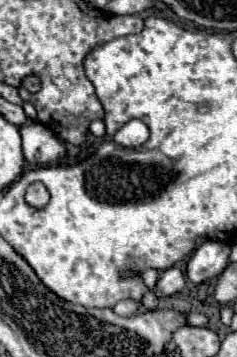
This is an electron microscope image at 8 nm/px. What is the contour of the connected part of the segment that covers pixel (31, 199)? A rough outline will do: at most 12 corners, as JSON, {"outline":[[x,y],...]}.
{"outline":[[32,183],[26,191],[28,205],[44,207],[50,195],[42,183]]}

